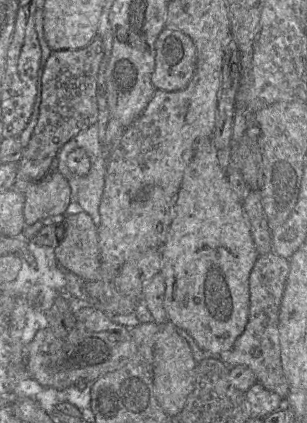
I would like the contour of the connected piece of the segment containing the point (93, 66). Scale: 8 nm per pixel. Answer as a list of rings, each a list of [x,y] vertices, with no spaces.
[[[98,35],[84,48],[51,52],[41,78],[41,103],[38,120],[27,146],[24,147],[22,157],[17,163],[16,178],[26,181],[44,179],[50,173],[51,163],[60,148],[80,131],[97,122],[97,77],[103,57],[103,43]]]

